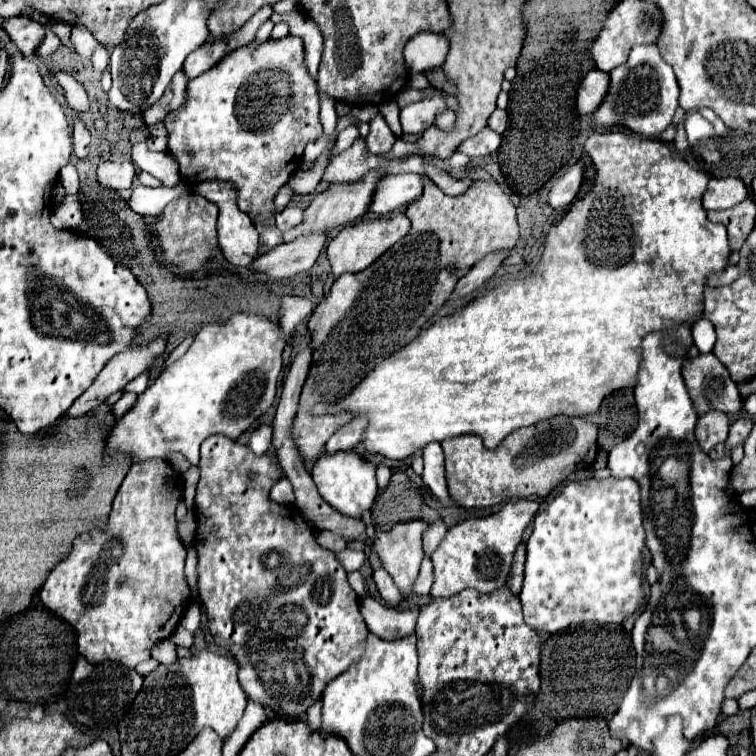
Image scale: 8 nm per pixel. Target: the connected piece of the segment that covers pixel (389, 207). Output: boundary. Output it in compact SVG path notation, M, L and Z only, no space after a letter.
M400 173L400 175L384 175L374 189L372 203L368 211L376 217L394 213L406 203L416 201L422 195L422 177L416 173Z

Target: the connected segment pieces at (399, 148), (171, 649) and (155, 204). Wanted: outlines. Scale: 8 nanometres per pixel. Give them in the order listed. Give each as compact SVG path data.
M398 139L396 143L394 143L394 149L386 155L388 159L398 159L398 157L406 157L406 155L410 155L410 153L414 153L418 147L416 147L416 143L410 143L410 141L402 141L402 139Z
M164 639L164 641L158 641L152 649L152 657L158 659L162 665L170 665L174 663L178 657L176 657L176 645L170 641L170 639Z
M138 185L138 187L132 191L132 195L130 195L130 199L126 201L126 205L128 205L134 213L138 213L138 215L142 215L142 217L144 217L144 215L158 217L170 201L174 201L174 199L178 199L178 197L182 197L182 195L188 195L188 193L190 193L190 191L188 191L186 187L158 187L158 189L152 189L152 187L142 187L142 185Z

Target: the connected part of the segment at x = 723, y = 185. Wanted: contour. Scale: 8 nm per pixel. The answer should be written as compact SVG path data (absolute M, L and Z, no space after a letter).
M712 177L708 183L708 191L704 193L704 209L730 209L742 203L748 197L748 189L738 177Z

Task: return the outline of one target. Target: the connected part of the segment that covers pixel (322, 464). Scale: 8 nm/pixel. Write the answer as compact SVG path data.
M336 451L336 453L322 453L320 459L312 467L312 479L318 487L318 493L326 503L338 509L342 515L362 517L376 499L376 465L362 459L356 451Z

